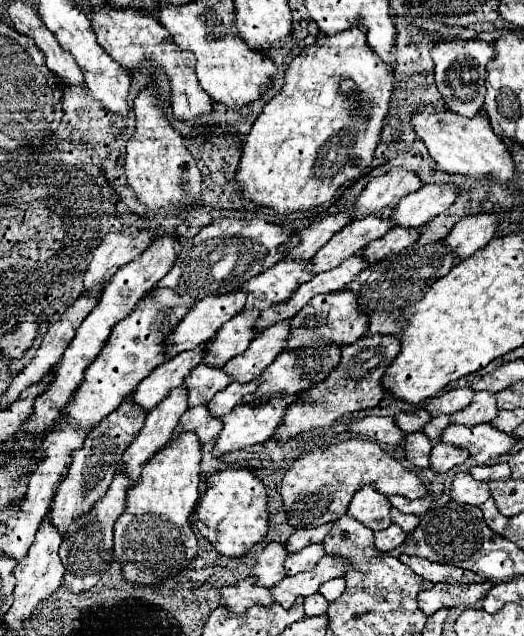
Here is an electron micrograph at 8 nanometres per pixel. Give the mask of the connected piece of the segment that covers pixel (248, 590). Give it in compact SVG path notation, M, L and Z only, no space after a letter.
M244 578L244 580L236 582L234 586L224 586L222 588L220 604L226 606L230 612L242 614L244 610L248 610L256 602L262 602L264 606L270 606L274 600L270 598L270 590L254 586L254 578Z

